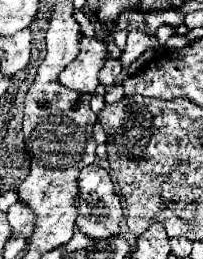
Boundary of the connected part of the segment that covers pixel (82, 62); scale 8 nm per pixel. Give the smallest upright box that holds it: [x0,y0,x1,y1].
[59,37,105,93]

